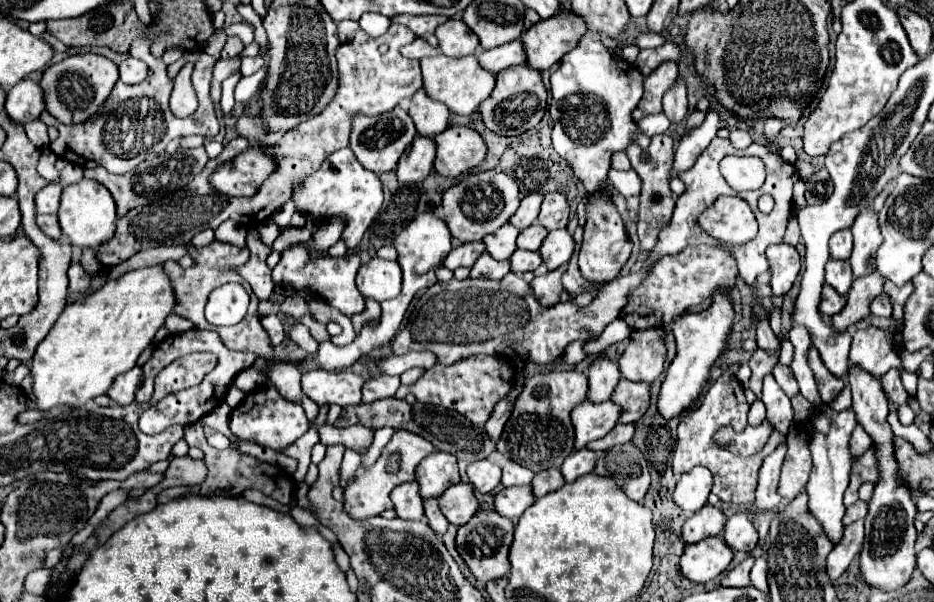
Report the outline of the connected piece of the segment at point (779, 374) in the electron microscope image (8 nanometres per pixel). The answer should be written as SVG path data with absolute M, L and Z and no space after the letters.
M776 363L774 369L772 369L772 375L776 377L778 385L782 387L782 391L784 391L788 397L794 397L796 393L800 393L798 387L796 387L796 379L794 379L790 367L786 367L786 365L782 365L782 363Z

